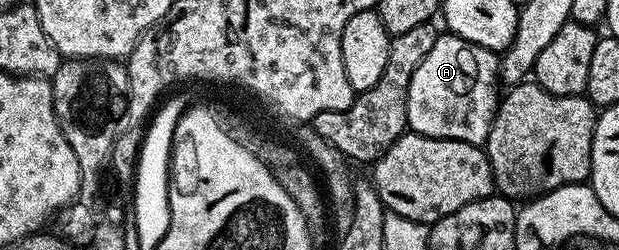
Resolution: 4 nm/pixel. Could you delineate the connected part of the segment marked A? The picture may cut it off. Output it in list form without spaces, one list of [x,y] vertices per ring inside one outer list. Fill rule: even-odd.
[[[450,31],[444,32],[437,43],[433,43],[433,51],[421,59],[421,67],[413,71],[407,96],[408,130],[433,139],[453,139],[482,146],[501,100],[500,94],[495,94],[499,63],[500,58],[492,50],[469,43]]]

